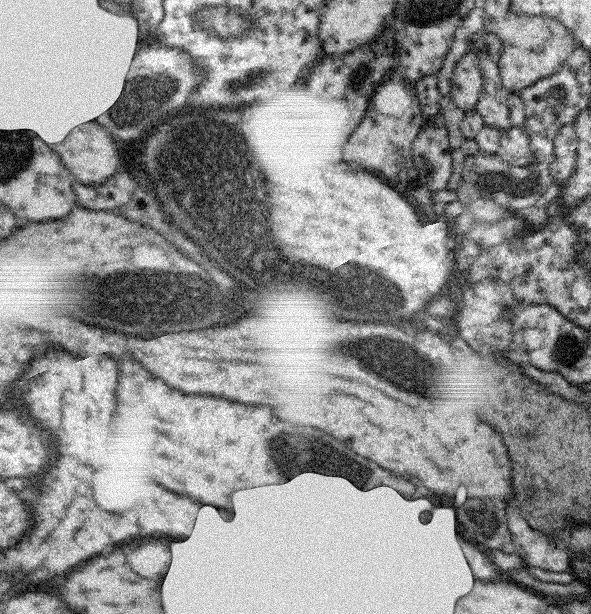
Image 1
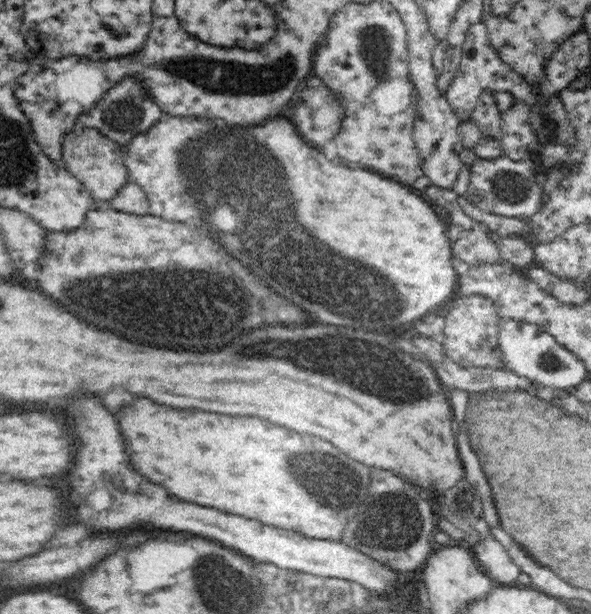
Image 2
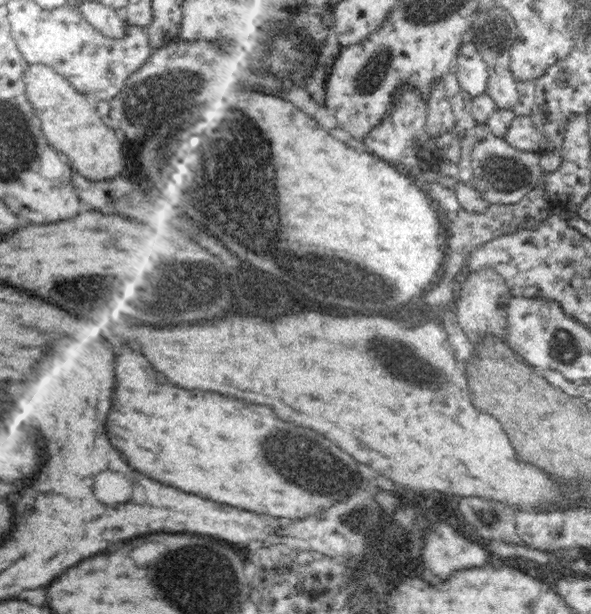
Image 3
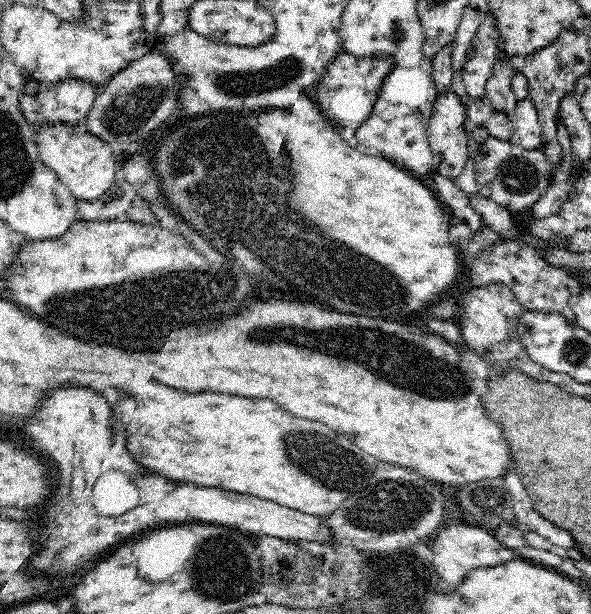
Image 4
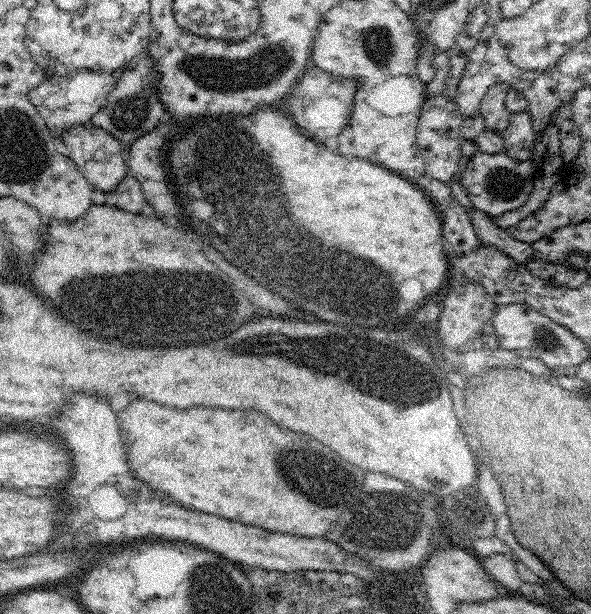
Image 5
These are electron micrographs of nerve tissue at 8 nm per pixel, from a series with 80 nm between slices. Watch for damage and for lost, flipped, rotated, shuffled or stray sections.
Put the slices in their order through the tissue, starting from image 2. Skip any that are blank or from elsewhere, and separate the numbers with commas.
2, 5, 4, 1, 3

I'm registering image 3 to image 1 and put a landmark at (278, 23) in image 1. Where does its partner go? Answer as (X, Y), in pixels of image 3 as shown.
(292, 19)

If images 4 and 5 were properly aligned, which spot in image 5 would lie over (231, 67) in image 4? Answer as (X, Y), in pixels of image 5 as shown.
(219, 59)

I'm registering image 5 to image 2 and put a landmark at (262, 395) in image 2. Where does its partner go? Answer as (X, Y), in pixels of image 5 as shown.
(262, 390)

